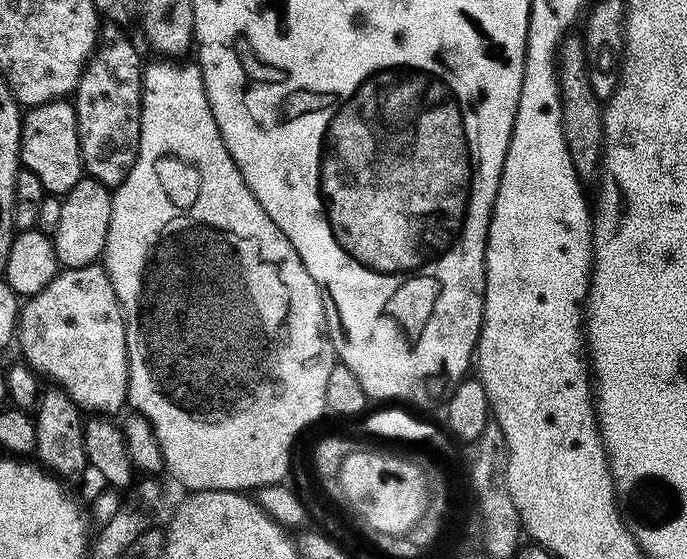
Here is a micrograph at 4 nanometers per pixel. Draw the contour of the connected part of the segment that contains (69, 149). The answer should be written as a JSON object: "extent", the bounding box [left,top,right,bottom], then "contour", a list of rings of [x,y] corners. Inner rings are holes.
{"extent":[20,99,85,197],"contour":[[[71,99],[51,100],[37,108],[27,109],[20,121],[20,162],[42,181],[45,193],[63,197],[85,175],[80,157],[80,135],[76,105]]]}

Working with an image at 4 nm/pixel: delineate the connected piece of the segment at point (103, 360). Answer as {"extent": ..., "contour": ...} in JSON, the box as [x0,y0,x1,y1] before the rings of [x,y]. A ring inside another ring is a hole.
{"extent":[18,263,128,414],"contour":[[[99,263],[81,268],[64,268],[42,291],[23,301],[18,321],[18,348],[23,363],[37,377],[60,388],[81,410],[88,414],[114,414],[128,404],[128,347],[126,326],[116,301],[108,271]]]}

